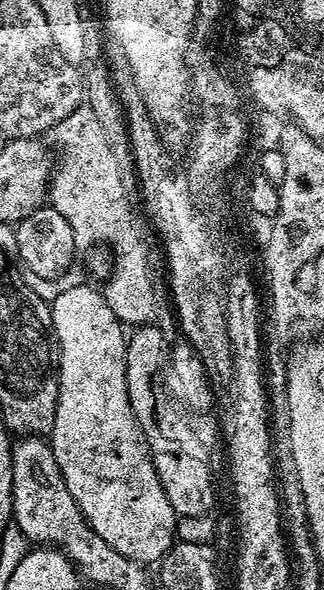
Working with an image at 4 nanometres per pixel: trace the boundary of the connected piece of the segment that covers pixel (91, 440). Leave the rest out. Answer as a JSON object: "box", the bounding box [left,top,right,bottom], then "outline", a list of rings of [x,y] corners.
{"box":[50,285,178,562],"outline":[[[72,285],[69,289],[64,287],[50,304],[52,331],[56,334],[60,355],[60,394],[50,444],[54,459],[62,471],[62,479],[70,495],[74,495],[82,515],[88,520],[88,526],[98,531],[98,535],[102,535],[102,539],[106,539],[114,551],[132,561],[159,562],[174,544],[178,515],[174,507],[170,507],[166,491],[162,491],[158,471],[148,451],[148,442],[140,432],[140,424],[128,402],[124,370],[125,326],[116,318],[114,311],[110,311],[99,288],[91,289],[88,285]]]}

